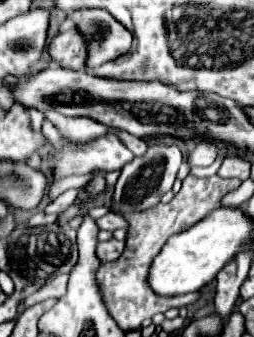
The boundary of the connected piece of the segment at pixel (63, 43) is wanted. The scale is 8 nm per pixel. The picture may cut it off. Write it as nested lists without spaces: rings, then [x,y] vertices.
[[[75,30],[57,34],[57,38],[49,42],[47,54],[55,64],[67,70],[83,70],[83,60],[87,56],[83,48],[83,38]]]

